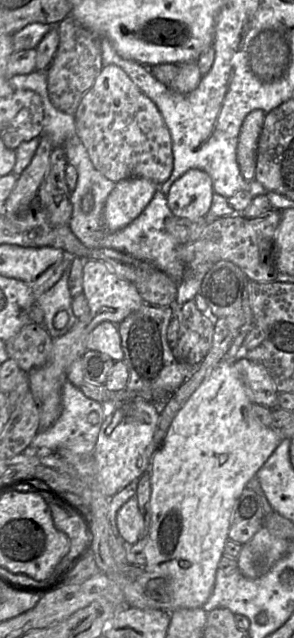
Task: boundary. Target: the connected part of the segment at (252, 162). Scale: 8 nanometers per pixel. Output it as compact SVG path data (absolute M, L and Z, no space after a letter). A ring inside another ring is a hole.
M261 109L252 110L244 119L237 145L237 162L243 178L255 180L257 145L266 113Z

